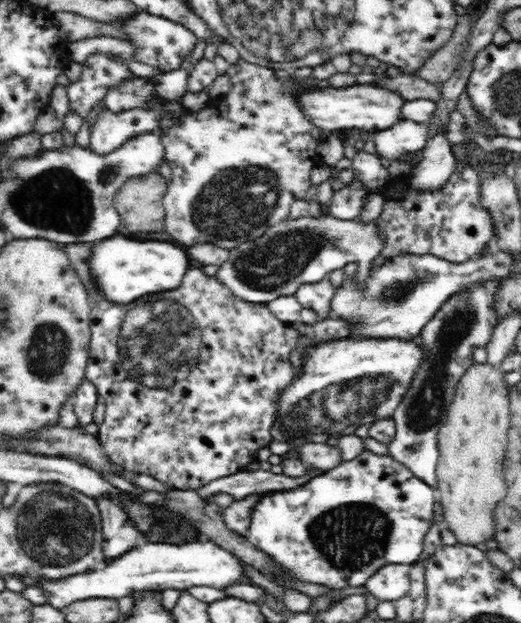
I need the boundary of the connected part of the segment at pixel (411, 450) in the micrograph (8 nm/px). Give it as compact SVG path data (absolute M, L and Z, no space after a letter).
M498 278L482 282L481 285L474 285L470 289L454 294L438 309L432 320L423 326L418 338L420 345L428 351L427 357L414 374L409 389L393 412L396 434L394 440L387 446L391 456L409 468L416 478L429 483L436 494L439 427L443 426L460 377L473 363L474 348L486 348L494 329L499 324L492 303L495 302L496 288L500 286L502 280Z

